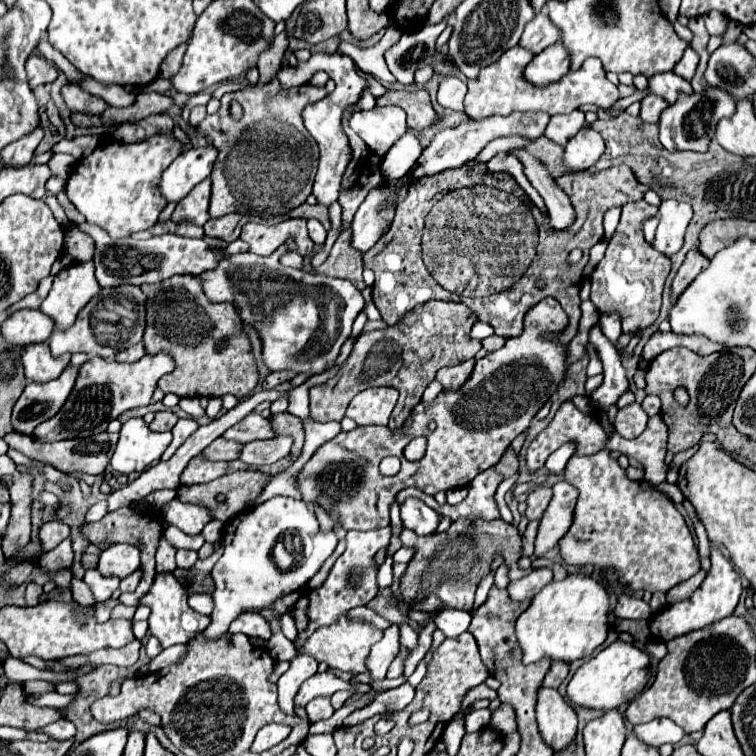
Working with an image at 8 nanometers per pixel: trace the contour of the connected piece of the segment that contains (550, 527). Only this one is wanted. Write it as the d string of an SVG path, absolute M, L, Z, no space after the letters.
M558 482L552 488L554 488L554 496L540 520L540 528L536 536L536 550L534 550L536 558L546 554L550 548L554 548L558 540L570 530L574 506L578 500L578 490L568 482Z

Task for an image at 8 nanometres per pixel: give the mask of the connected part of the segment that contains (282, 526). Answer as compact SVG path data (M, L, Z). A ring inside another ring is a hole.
M276 496L256 508L250 508L228 522L224 526L224 554L216 562L212 570L212 578L216 590L212 622L206 628L208 638L216 638L228 630L230 622L244 610L264 610L270 608L278 598L300 590L322 566L322 562L334 552L338 544L338 536L334 530L320 532L320 524L316 520L314 510L294 498ZM294 538L300 538L300 550L294 550ZM276 544L284 544L284 552L290 554L290 566L282 566L276 562L274 548Z

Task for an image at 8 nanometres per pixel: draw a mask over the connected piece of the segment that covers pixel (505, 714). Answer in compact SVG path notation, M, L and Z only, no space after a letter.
M500 704L492 716L490 716L490 724L492 730L500 732L500 734L508 734L516 730L516 716L514 716L514 708L510 708L510 704Z

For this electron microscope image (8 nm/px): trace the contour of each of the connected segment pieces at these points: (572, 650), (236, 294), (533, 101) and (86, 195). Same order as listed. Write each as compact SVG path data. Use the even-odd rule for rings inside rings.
M568 574L560 582L546 584L516 622L516 634L524 652L522 662L532 664L542 658L574 662L590 656L608 636L608 590L596 576Z
M284 246L274 254L262 258L256 254L234 254L222 258L216 270L204 272L200 278L204 282L204 292L212 302L232 302L244 320L244 324L254 324L262 336L262 356L270 370L294 370L294 372L322 372L326 364L334 362L342 344L348 340L354 318L364 308L364 298L360 290L342 278L320 276L296 268L286 268L280 264Z
M514 46L506 54L502 54L498 62L490 64L488 68L482 68L480 76L476 80L468 80L464 112L472 120L492 116L492 114L508 116L516 110L530 110L530 112L542 110L548 114L568 114L584 104L594 104L598 108L608 110L620 98L618 88L606 78L606 72L598 58L586 60L580 70L568 72L558 82L552 82L548 86L534 86L526 80L524 68L526 68L526 64L530 64L530 58L534 58L534 54L530 50L524 50L522 46Z
M172 132L154 134L134 144L102 144L90 156L78 160L66 182L66 194L86 222L104 228L112 238L126 238L134 232L148 230L158 222L162 208L168 204L158 188L162 172L180 152L182 142Z

